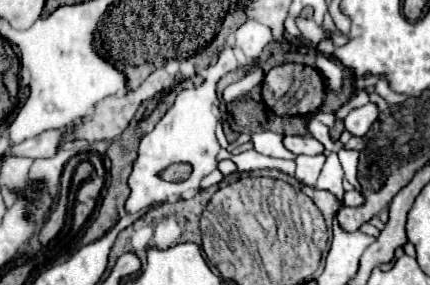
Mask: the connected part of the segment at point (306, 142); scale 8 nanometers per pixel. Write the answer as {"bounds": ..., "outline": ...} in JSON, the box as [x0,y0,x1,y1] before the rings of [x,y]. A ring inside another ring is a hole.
{"bounds":[283,136,325,156],"outline":[[[285,136],[283,144],[293,154],[311,154],[311,156],[315,156],[315,154],[325,152],[325,146],[319,140],[315,140],[313,136]]]}

